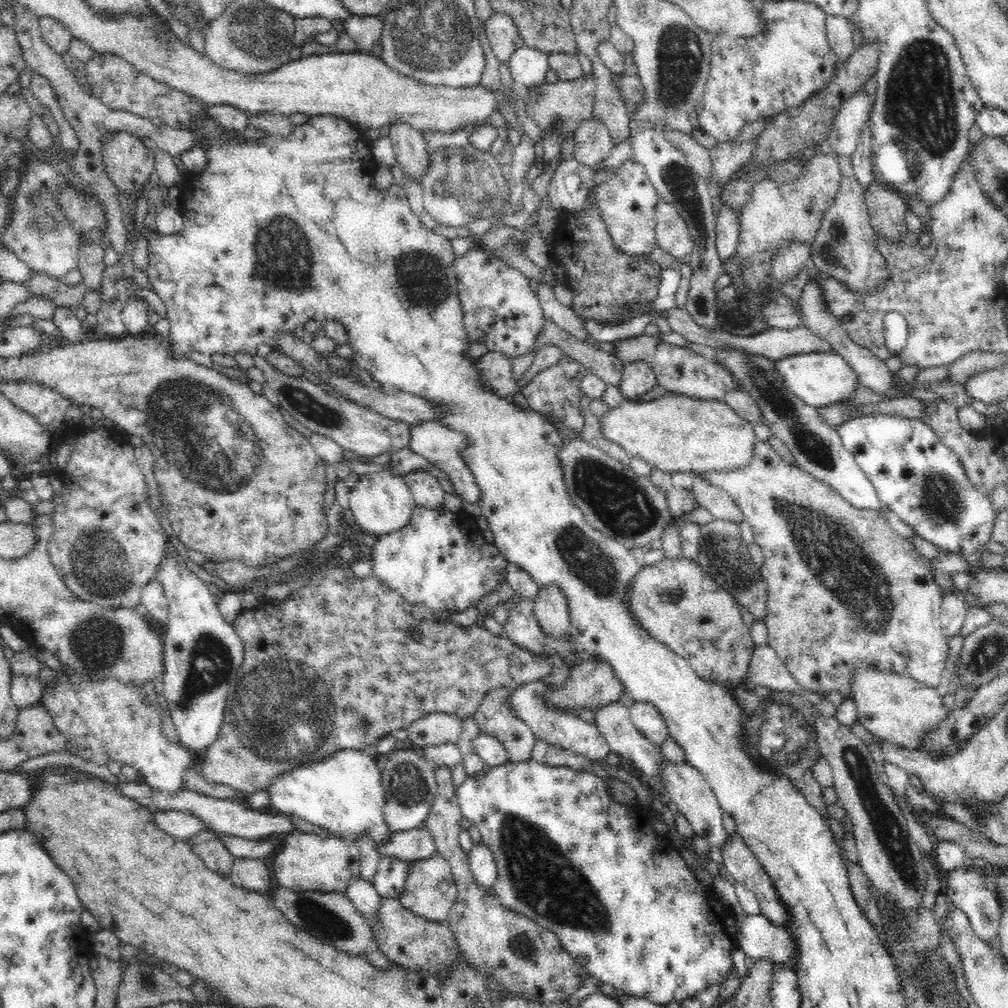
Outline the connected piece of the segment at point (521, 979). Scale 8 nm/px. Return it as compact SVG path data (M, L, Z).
M438 765L435 768L437 794L426 817L425 828L435 838L438 854L450 863L459 890L446 923L454 930L469 965L492 977L502 990L513 996L533 1001L552 1003L568 1000L590 975L568 951L560 945L558 935L540 926L531 918L504 906L494 890L481 892L469 867L469 856L459 843L461 810L457 790L452 783L452 769Z

